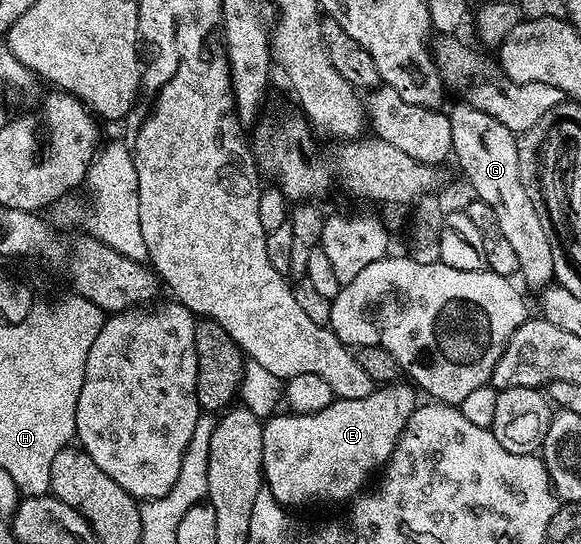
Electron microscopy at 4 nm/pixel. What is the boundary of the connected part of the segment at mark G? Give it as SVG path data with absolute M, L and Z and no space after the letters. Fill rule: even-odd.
M457 104L454 110L448 111L448 116L451 120L452 157L457 158L470 188L477 193L474 195L487 203L491 212L495 212L495 220L499 220L499 229L510 242L515 256L519 256L520 277L525 277L525 282L529 286L548 287L555 278L555 246L554 243L549 243L551 230L545 227L546 219L542 211L537 210L535 204L531 204L531 198L522 187L516 152L518 135L503 128L503 124L495 120L495 116L479 112L479 108Z

